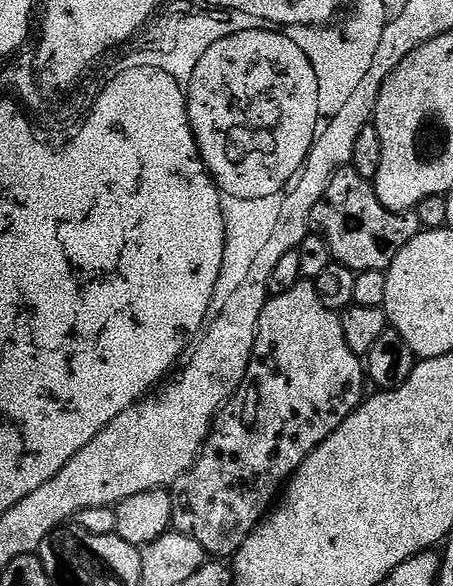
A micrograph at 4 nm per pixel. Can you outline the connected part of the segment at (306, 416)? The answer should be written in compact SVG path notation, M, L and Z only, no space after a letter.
M302 280L297 286L290 288L290 292L269 297L260 317L260 326L256 329L256 343L252 349L252 359L248 365L244 382L232 397L231 402L216 415L216 421L212 423L212 433L204 441L196 463L192 465L191 470L187 470L174 483L172 524L175 533L185 534L198 540L198 544L202 544L202 548L217 559L231 559L242 548L242 544L250 537L252 531L264 521L266 515L273 509L278 495L283 491L288 479L296 473L296 469L307 460L308 455L314 453L316 447L322 445L360 407L360 403L366 397L364 386L366 387L365 363L354 352L350 352L350 348L346 348L346 336L342 336L340 314L337 311L328 310L326 304L322 304L322 300L318 300L318 292L311 281Z

